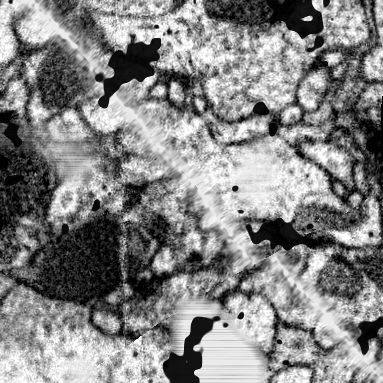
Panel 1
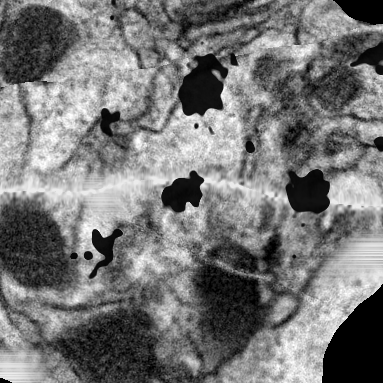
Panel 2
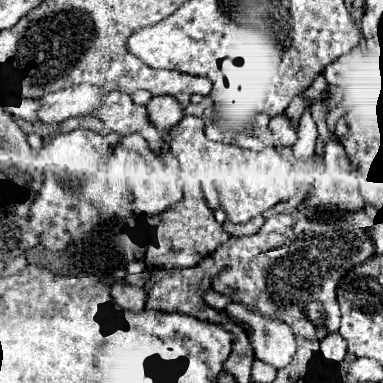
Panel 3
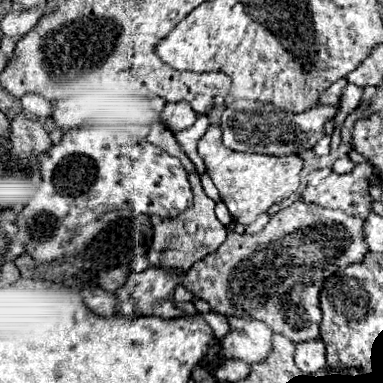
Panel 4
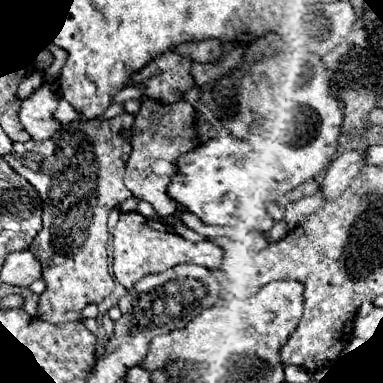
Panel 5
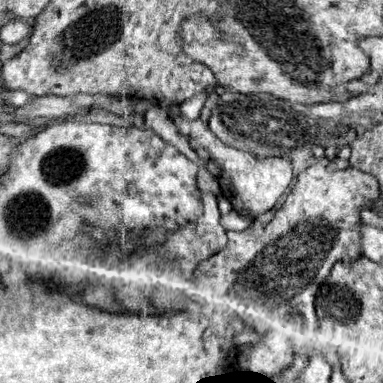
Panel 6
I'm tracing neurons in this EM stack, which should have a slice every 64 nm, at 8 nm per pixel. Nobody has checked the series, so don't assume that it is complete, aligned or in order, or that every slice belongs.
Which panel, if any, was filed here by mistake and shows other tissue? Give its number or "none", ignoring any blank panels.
none

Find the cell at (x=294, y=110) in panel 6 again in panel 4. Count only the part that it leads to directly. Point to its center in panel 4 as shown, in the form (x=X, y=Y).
(x=248, y=128)

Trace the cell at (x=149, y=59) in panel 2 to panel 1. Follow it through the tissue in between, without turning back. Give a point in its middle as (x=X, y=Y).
(x=292, y=114)

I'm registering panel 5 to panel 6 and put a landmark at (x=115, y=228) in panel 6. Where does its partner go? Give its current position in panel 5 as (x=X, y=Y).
(x=222, y=119)

